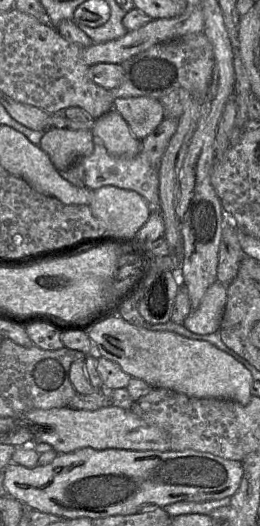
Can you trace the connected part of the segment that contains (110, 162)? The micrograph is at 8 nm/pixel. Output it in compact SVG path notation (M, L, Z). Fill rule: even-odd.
M98 136L93 137L94 149L91 155L80 159L84 168L84 186L91 190L97 190L105 186L114 186L126 190L137 192L141 195L152 208L159 209L159 175L158 167L151 165L150 162L139 152L134 157L115 156L108 152L102 139Z

